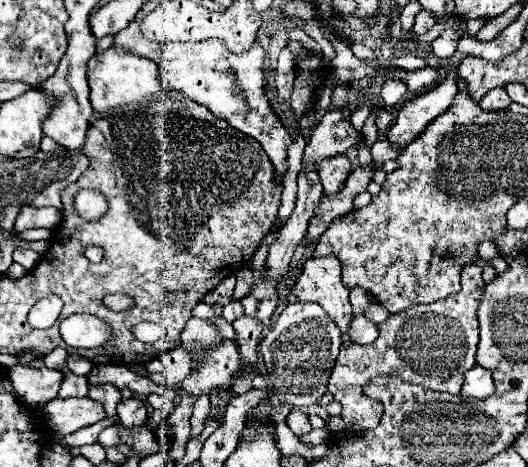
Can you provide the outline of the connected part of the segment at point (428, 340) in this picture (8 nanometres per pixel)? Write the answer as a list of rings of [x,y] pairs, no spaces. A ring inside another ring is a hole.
[[[469,263],[461,271],[461,291],[439,299],[431,305],[415,305],[405,313],[391,315],[381,323],[379,337],[369,345],[341,347],[333,373],[329,377],[329,393],[343,405],[341,417],[349,429],[361,431],[361,379],[379,375],[399,377],[407,383],[423,385],[425,389],[447,391],[457,395],[461,391],[463,373],[475,365],[475,351],[479,343],[477,309],[483,295],[481,267]]]

